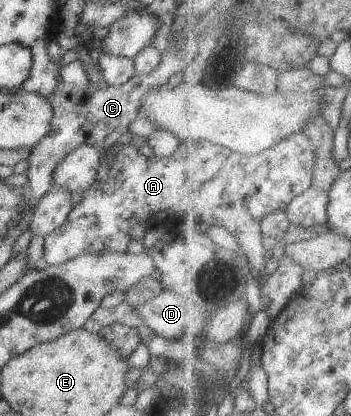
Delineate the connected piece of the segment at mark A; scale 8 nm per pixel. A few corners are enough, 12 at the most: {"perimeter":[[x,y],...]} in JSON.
{"perimeter":[[312,135],[258,156],[125,142],[45,236],[41,264],[126,253],[158,210],[236,236],[267,283],[266,214],[315,183]]}

